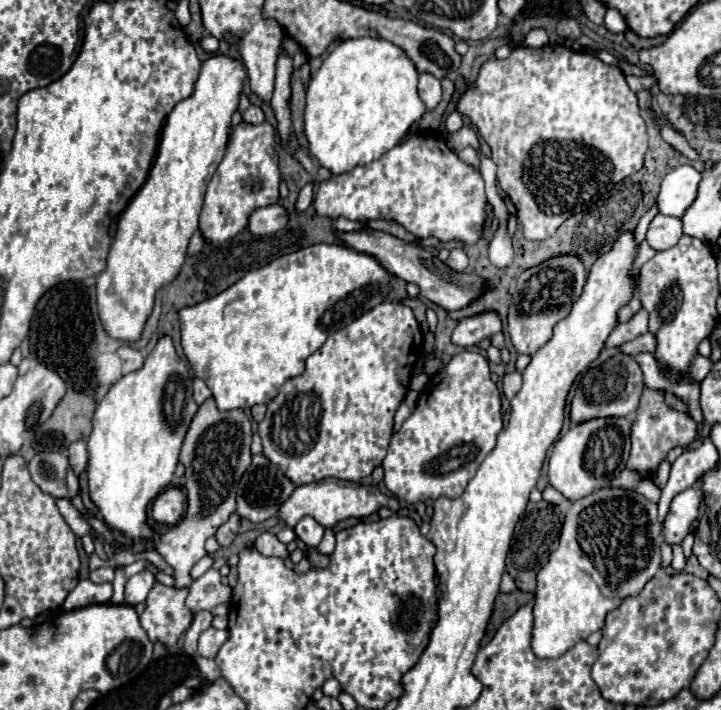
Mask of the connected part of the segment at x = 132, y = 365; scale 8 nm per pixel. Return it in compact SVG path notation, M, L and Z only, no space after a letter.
M129 345L119 347L119 349L117 349L117 355L119 355L121 361L123 361L123 373L137 371L137 369L143 365L143 361L145 361L145 355L143 355L141 351L129 347Z

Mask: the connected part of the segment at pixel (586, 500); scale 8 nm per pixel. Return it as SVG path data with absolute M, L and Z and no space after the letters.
M601 487L597 491L593 491L591 495L583 497L583 499L577 499L571 509L567 511L565 515L565 521L563 521L563 529L561 529L561 541L559 541L559 547L551 553L547 565L537 573L537 591L535 591L535 603L533 603L533 631L531 631L531 649L537 657L541 659L557 659L561 657L561 653L569 651L577 641L581 639L587 639L593 631L599 631L603 627L603 621L605 621L605 615L609 611L613 611L615 607L619 607L619 603L629 597L629 595L637 595L643 585L657 575L661 567L661 525L657 521L657 505L647 501L643 495L639 495L637 491L625 491L625 489L611 489L611 487Z

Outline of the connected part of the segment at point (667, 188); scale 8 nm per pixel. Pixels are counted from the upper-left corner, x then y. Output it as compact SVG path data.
M681 165L669 171L661 183L657 205L659 213L681 217L689 205L693 205L693 197L697 197L697 185L701 183L703 173L693 165Z

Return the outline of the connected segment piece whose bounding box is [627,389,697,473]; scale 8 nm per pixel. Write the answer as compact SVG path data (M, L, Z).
M643 389L641 395L641 403L637 409L637 415L633 419L633 427L631 427L631 455L627 461L629 469L639 469L643 473L655 473L657 465L665 459L665 455L677 447L677 445L685 445L691 443L697 435L697 423L681 413L681 411L673 411L663 403L663 395L661 391L653 391L653 389Z

